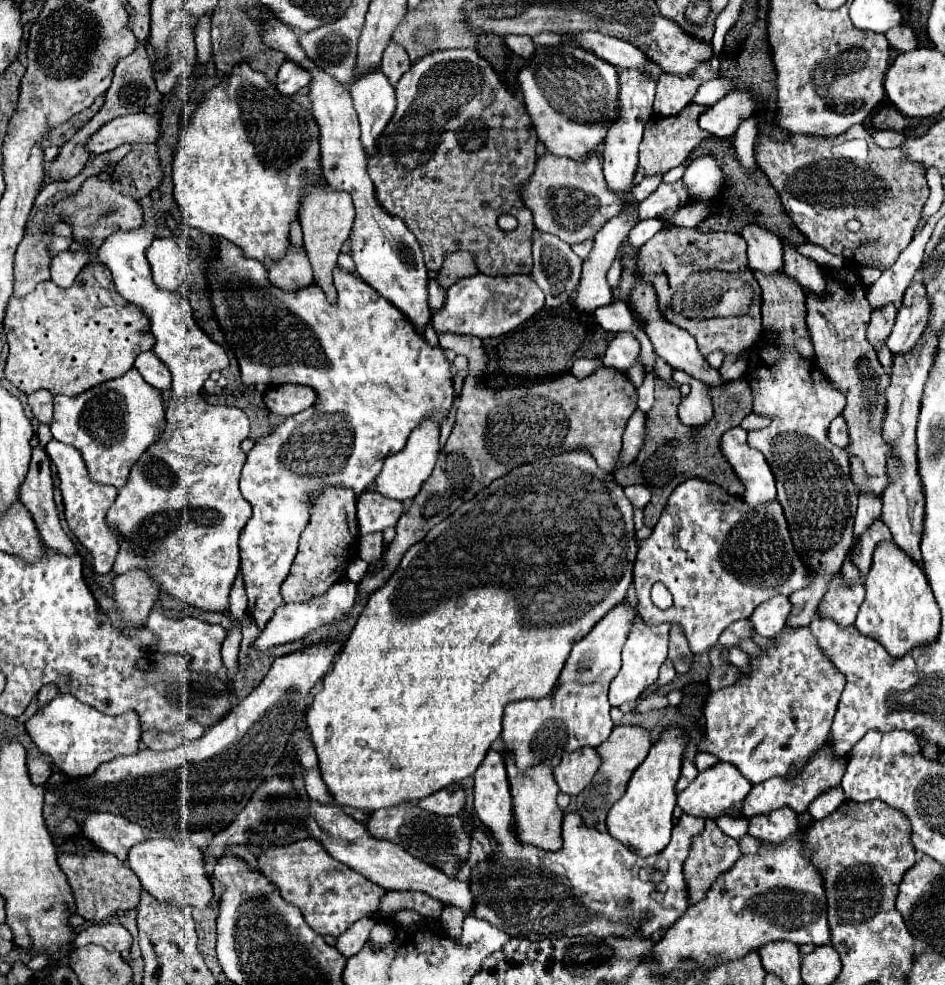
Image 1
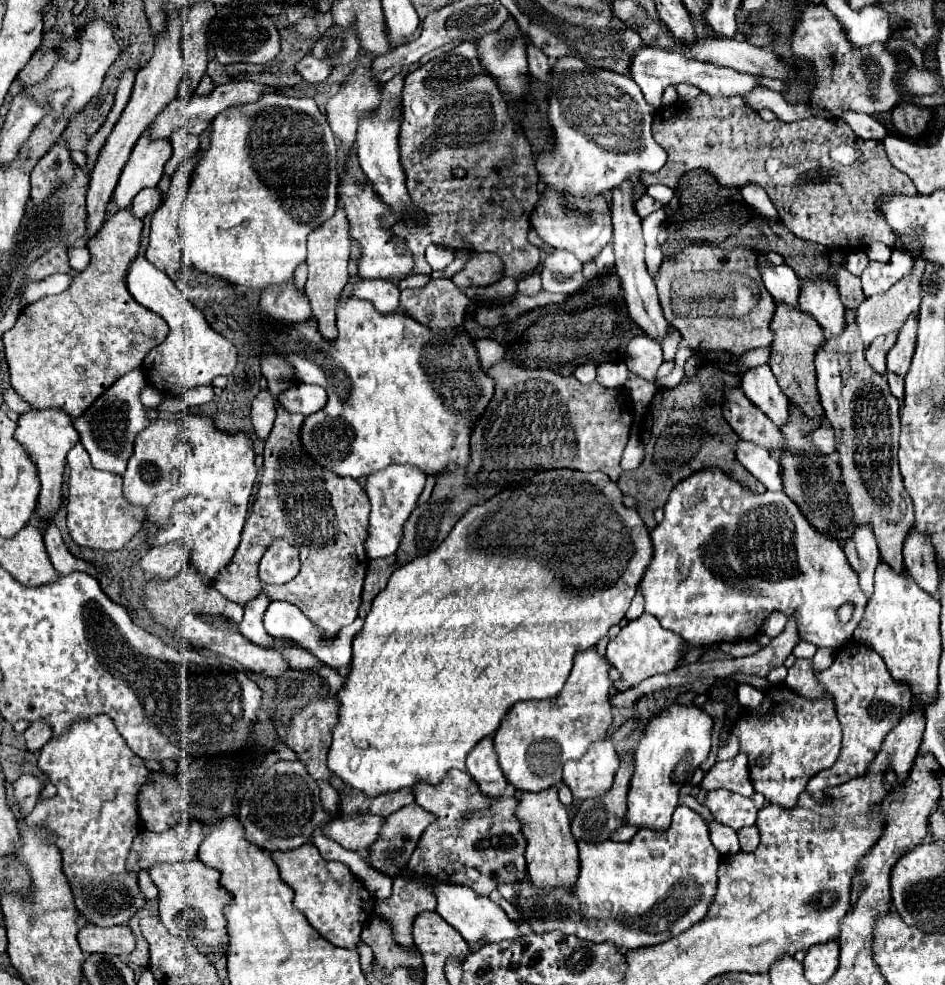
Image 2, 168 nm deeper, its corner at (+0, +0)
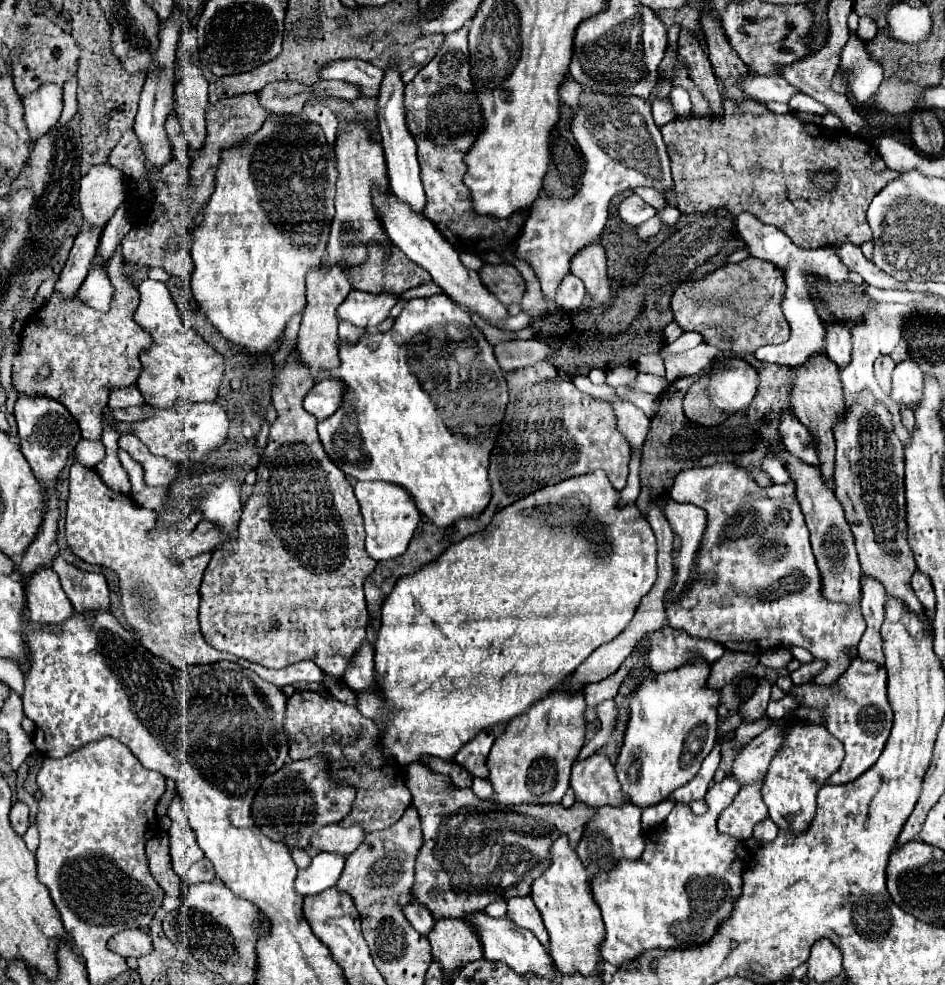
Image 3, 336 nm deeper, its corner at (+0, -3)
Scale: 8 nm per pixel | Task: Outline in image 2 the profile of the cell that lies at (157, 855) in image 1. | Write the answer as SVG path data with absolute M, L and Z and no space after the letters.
M194 859L192 863L154 863L148 867L150 879L158 887L160 921L172 935L198 939L204 945L224 945L226 943L226 919L222 917L222 907L230 901L230 895L218 885L218 871Z

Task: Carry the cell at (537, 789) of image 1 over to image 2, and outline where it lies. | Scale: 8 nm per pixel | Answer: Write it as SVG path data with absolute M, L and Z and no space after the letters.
M550 787L538 793L520 793L516 819L522 825L522 835L526 839L526 867L528 877L542 887L574 885L578 875L578 847L574 835L570 833L570 817L566 807L558 799L558 789Z

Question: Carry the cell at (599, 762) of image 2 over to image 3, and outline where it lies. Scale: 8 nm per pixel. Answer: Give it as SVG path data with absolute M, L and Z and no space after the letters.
M596 752L586 760L576 760L572 766L570 786L576 792L576 800L594 810L628 802L628 796L618 784L614 764L604 752Z

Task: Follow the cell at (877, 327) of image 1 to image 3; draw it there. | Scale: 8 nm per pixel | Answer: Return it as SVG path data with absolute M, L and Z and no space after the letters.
M888 356L878 358L876 364L874 364L876 380L880 382L880 386L882 386L886 392L890 390L890 376L892 376L892 370L894 370L894 362L892 362Z

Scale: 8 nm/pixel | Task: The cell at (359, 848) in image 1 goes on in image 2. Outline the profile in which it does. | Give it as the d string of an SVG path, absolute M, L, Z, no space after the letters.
M402 867L398 877L402 877L406 883L418 881L424 889L430 889L434 893L434 897L438 899L436 911L466 939L466 943L472 947L472 951L476 951L480 947L480 939L486 939L488 943L494 943L494 941L502 941L502 939L514 939L514 937L520 935L518 925L506 917L506 913L502 911L500 905L492 903L488 897L482 897L482 895L474 893L474 889L470 889L466 885L440 881L434 875L418 875L408 867Z

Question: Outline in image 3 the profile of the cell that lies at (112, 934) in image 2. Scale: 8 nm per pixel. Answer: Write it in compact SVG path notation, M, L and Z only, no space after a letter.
M122 930L110 938L108 948L124 958L128 956L140 958L140 956L148 956L154 952L152 940L144 930Z

